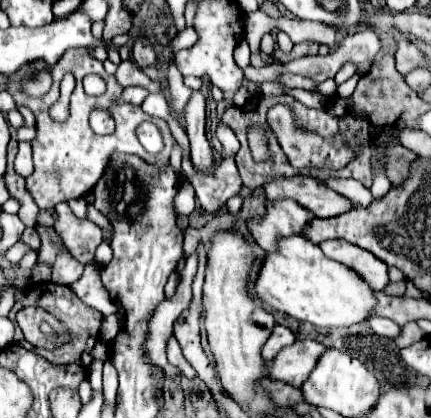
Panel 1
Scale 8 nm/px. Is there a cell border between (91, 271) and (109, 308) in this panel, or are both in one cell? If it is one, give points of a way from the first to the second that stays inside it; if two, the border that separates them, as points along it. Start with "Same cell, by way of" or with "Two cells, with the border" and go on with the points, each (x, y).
Same cell, by way of (93, 290)

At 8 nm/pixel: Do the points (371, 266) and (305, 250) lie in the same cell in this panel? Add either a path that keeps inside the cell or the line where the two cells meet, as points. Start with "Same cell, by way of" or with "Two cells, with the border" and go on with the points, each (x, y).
Two cells, with the border (318, 245), (328, 258), (340, 262), (340, 264), (349, 267), (350, 270), (359, 274), (360, 278), (363, 278), (364, 282), (367, 282), (374, 292)

